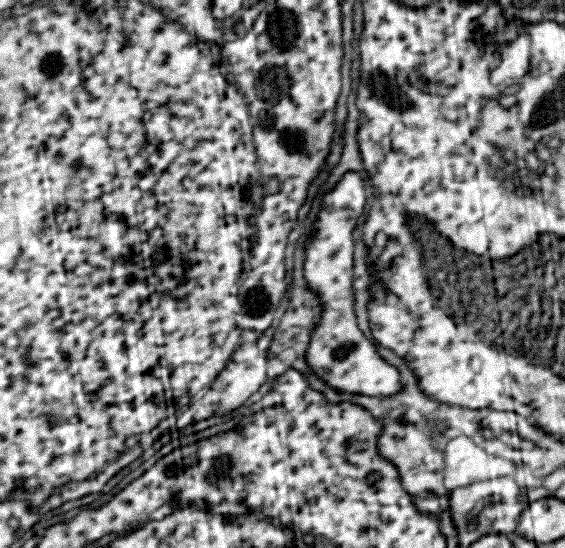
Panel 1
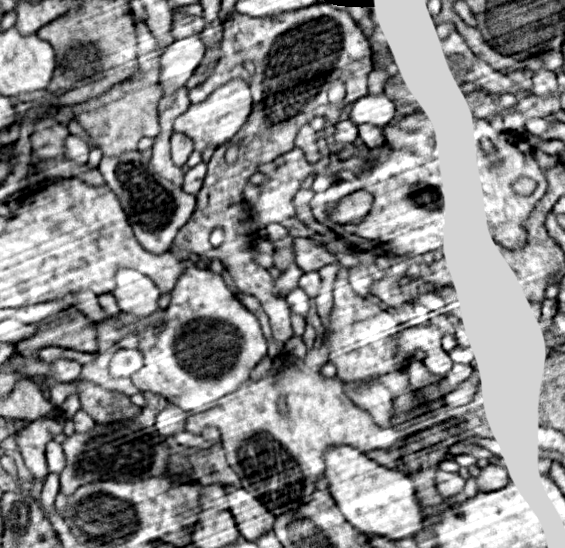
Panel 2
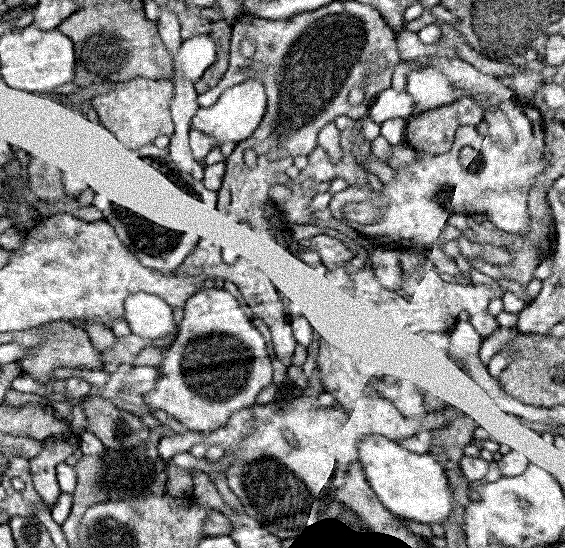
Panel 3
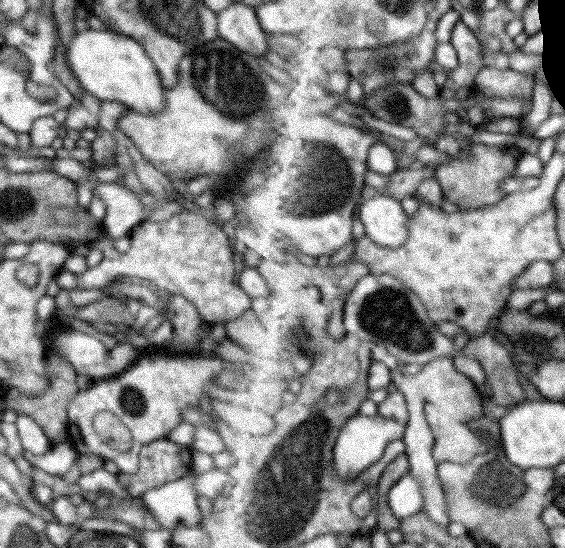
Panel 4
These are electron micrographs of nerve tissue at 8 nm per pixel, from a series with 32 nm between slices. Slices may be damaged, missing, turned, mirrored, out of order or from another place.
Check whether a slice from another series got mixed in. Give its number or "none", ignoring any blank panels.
1

